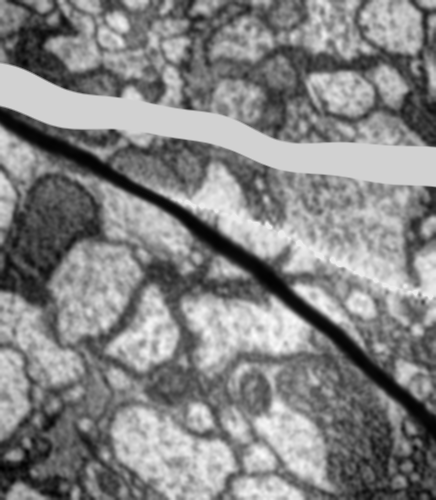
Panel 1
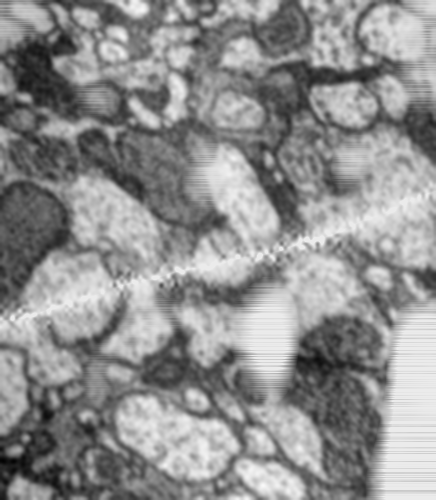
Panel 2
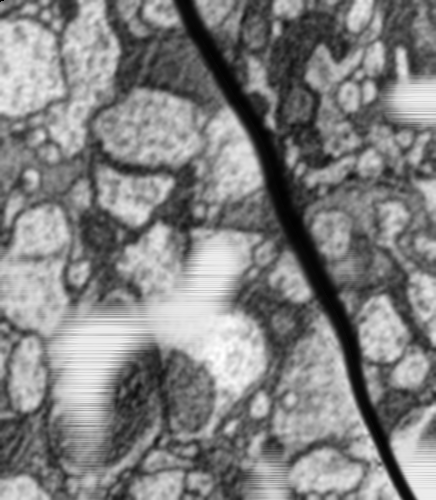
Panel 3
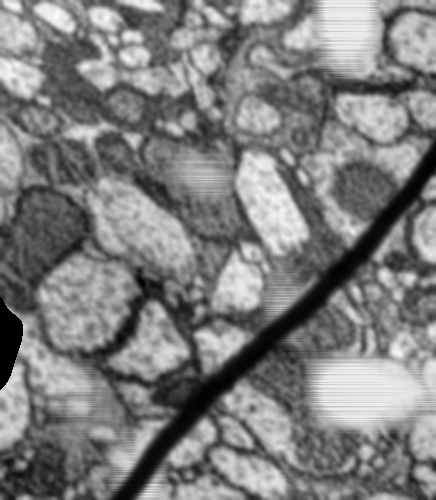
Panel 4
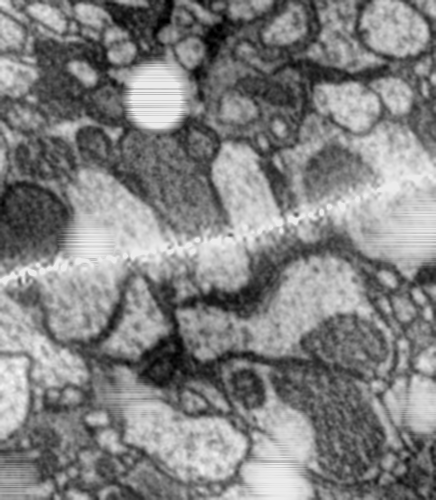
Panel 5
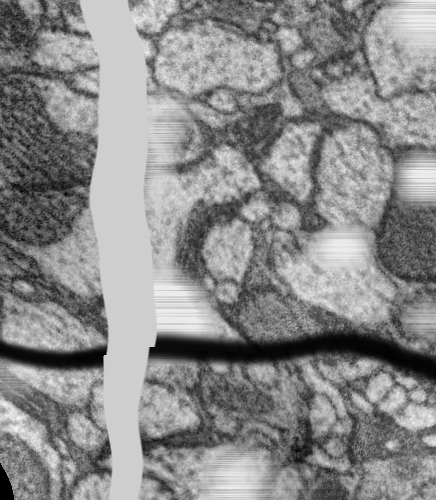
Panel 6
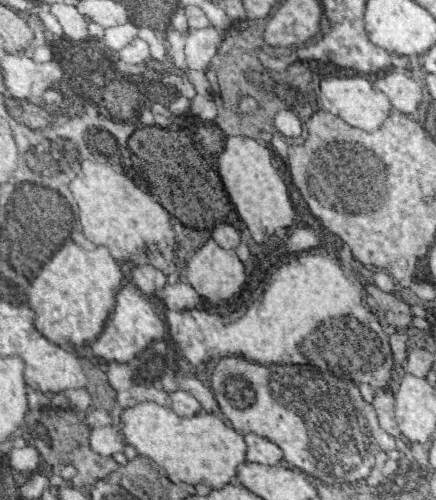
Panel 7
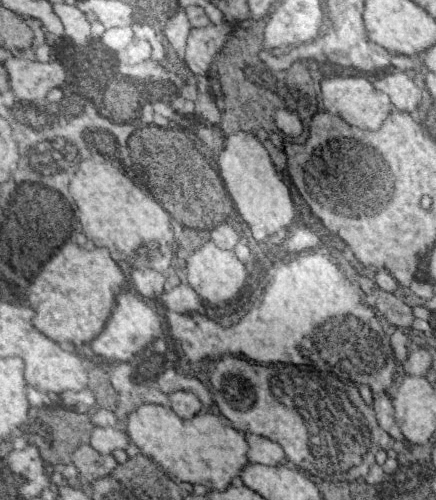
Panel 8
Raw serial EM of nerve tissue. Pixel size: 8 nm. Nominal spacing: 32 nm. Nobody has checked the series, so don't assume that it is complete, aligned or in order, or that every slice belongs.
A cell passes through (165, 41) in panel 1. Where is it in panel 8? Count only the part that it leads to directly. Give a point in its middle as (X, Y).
(203, 44)

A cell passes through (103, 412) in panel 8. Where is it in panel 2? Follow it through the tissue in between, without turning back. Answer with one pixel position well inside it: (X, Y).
(90, 418)

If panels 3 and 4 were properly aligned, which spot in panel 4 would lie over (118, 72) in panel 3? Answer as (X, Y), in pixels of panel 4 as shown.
(16, 306)

